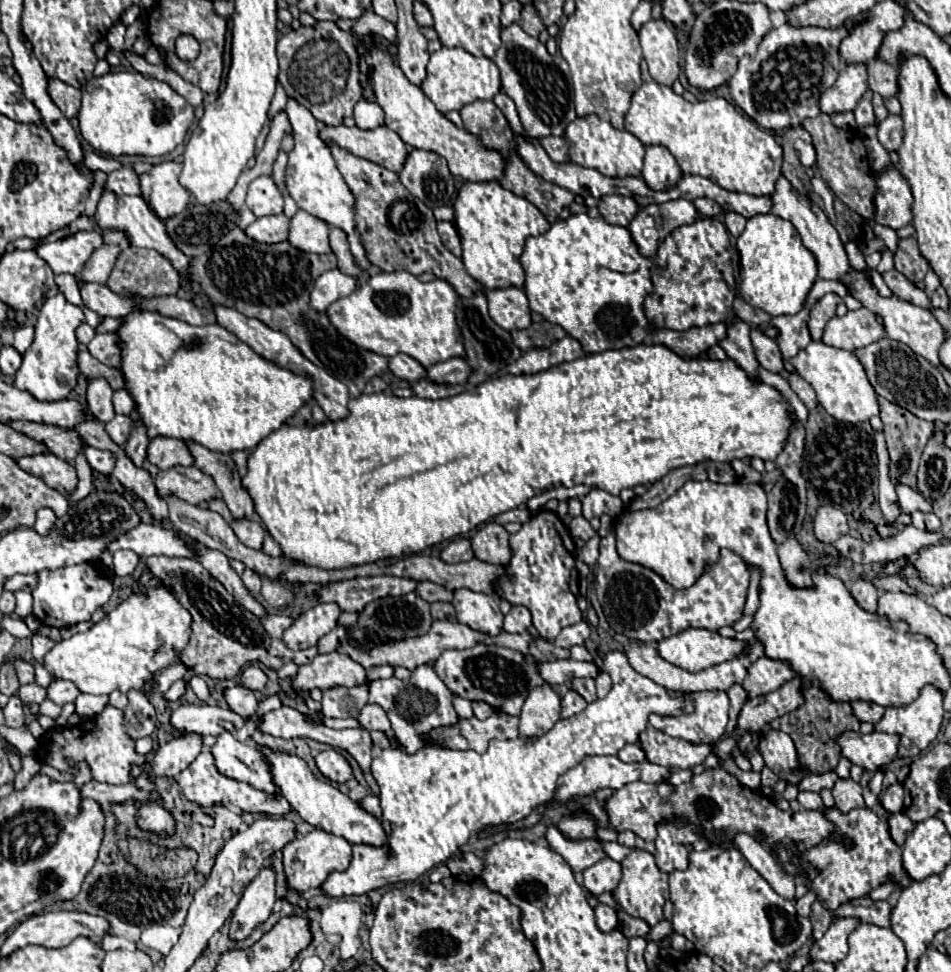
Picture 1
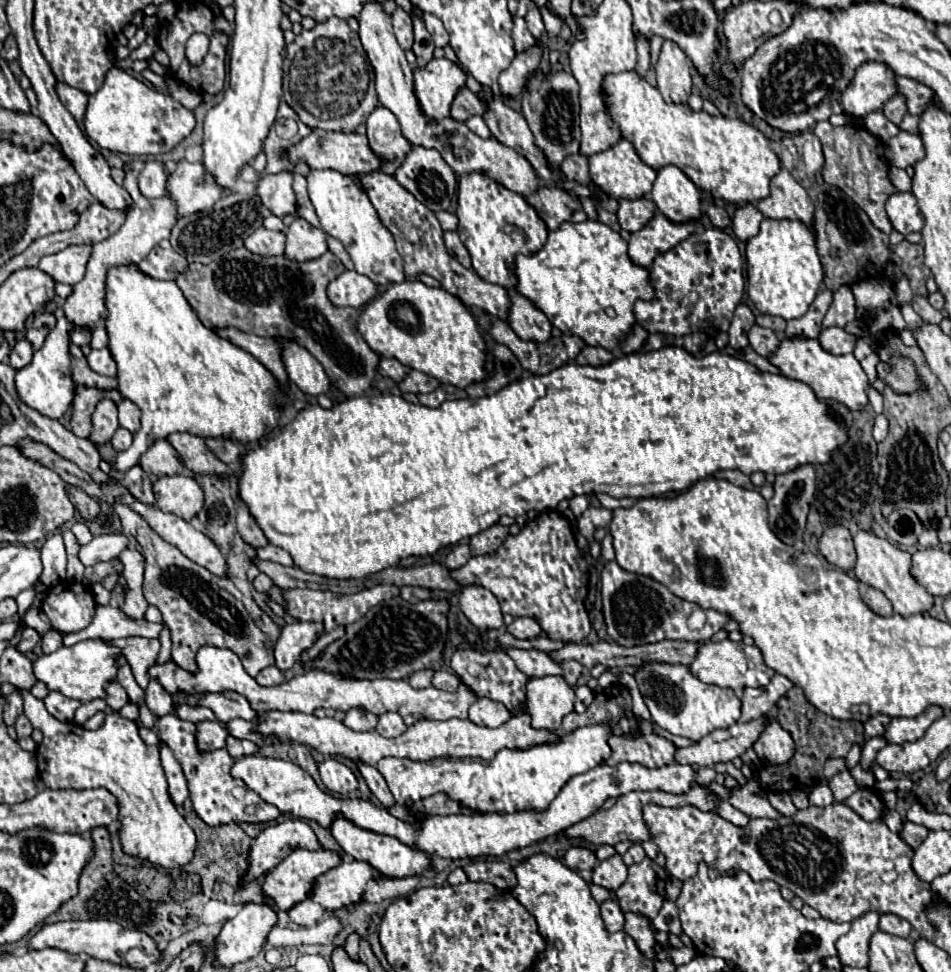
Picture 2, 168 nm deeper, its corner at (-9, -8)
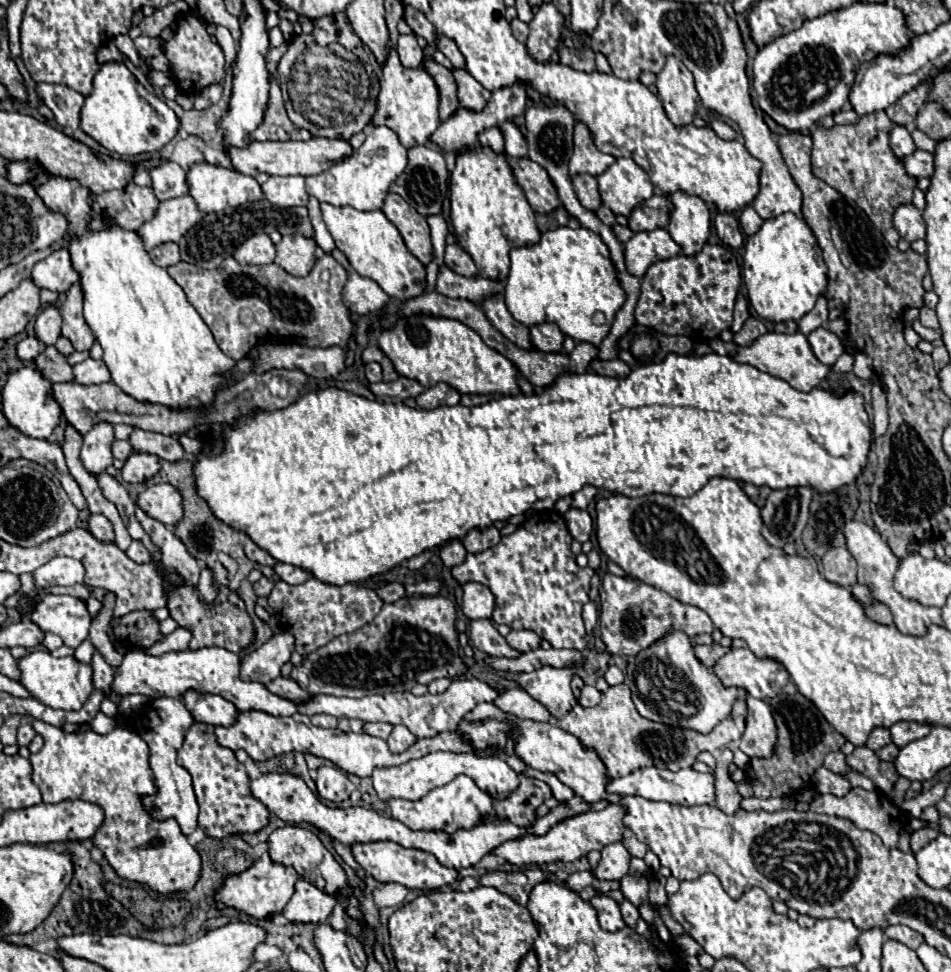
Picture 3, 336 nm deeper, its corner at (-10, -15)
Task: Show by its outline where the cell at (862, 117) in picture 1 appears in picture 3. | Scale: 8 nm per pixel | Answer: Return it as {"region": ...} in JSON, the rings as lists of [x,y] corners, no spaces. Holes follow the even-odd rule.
{"region":[[[894,124],[892,130],[890,130],[890,148],[894,150],[894,154],[898,158],[904,158],[904,156],[908,156],[908,152],[916,150],[916,146],[910,138],[910,132],[904,126],[898,126],[898,124]]]}

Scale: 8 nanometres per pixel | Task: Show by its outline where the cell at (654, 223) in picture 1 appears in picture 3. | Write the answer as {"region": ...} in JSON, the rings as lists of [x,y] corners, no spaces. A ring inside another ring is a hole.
{"region":[[[656,228],[652,232],[638,232],[624,246],[626,268],[628,272],[632,272],[632,276],[642,278],[652,262],[678,256],[680,250],[682,248],[664,228]]]}

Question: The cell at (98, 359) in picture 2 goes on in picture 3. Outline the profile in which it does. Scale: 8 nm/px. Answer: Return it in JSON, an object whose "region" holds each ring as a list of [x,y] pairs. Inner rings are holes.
{"region":[[[88,358],[74,366],[74,382],[78,384],[104,384],[110,380],[110,370],[102,360]]]}

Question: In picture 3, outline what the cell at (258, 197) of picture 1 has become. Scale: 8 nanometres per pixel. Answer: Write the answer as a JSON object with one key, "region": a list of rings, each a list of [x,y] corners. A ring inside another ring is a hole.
{"region":[[[270,176],[268,182],[262,184],[264,198],[280,208],[306,206],[308,194],[304,190],[302,176]]]}

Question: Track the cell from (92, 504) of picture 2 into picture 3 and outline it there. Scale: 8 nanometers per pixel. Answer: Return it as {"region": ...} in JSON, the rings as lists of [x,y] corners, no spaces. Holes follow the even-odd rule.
{"region":[[[90,514],[88,520],[88,530],[94,538],[98,540],[104,540],[104,542],[112,542],[114,540],[114,530],[112,530],[112,524],[106,516],[100,516],[100,514]]]}

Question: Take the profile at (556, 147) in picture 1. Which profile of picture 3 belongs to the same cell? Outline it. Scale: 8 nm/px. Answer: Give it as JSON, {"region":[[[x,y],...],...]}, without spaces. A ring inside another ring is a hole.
{"region":[[[576,174],[576,176],[572,176],[572,184],[574,184],[574,192],[584,208],[588,208],[592,212],[600,208],[598,184],[592,174]]]}

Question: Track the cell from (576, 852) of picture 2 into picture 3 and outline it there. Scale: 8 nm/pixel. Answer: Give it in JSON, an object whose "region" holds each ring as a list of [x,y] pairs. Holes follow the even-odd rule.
{"region":[[[582,870],[582,872],[574,872],[570,874],[570,878],[566,880],[566,884],[576,890],[576,892],[582,892],[584,888],[592,886],[594,884],[594,874],[590,870]]]}

